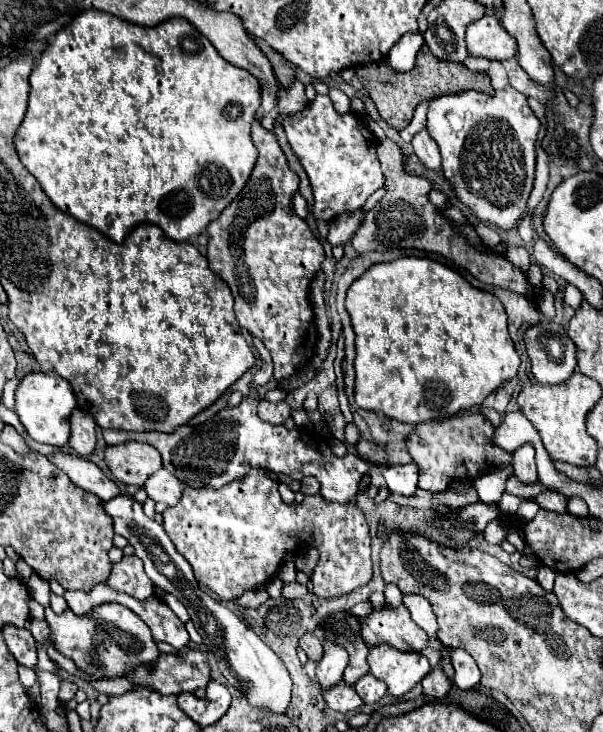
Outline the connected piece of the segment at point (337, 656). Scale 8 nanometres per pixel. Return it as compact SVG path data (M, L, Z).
M324 640L324 656L316 668L316 680L318 680L320 688L326 690L326 688L338 684L342 680L346 664L348 664L348 652L342 646L338 646L330 640Z

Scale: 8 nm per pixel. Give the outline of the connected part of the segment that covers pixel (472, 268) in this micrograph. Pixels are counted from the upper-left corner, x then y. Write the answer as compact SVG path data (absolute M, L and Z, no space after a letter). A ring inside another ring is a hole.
M382 140L376 148L382 172L384 172L384 198L370 208L364 214L362 226L352 236L352 246L358 254L362 252L386 252L386 250L424 250L424 252L436 252L458 266L466 268L474 278L480 282L504 288L514 294L520 294L528 300L534 300L540 292L528 282L526 274L516 268L512 262L508 262L506 256L488 256L480 252L478 248L470 246L466 236L448 220L444 214L428 200L428 194L432 190L432 180L412 174L406 170L408 158L402 154L402 148L394 140Z

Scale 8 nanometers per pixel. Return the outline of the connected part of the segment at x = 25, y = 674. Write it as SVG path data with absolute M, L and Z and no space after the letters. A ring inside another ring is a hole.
M19 665L18 673L19 673L20 681L22 682L23 686L26 689L29 689L30 687L32 687L35 684L35 682L37 680L37 676L33 669L26 668L25 666Z

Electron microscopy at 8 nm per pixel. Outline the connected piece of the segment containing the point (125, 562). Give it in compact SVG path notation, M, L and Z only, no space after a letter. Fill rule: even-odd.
M124 556L120 562L116 562L106 584L138 600L146 600L154 594L154 586L150 578L146 578L146 572L142 570L142 560L138 556Z

